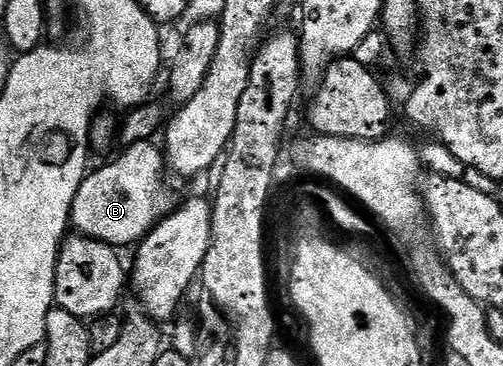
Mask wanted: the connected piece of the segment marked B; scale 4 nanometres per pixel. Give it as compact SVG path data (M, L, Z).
M138 141L136 145L128 145L121 157L112 165L103 165L99 170L88 172L83 178L81 187L77 191L77 199L73 199L71 208L70 228L76 234L92 237L94 241L104 241L107 245L122 247L134 246L143 240L152 229L172 212L171 193L167 190L165 173L165 153L151 141Z

